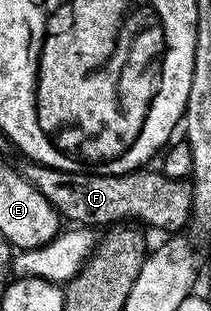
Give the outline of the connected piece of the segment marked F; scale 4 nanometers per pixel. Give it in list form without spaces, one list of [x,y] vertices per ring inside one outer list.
[[[27,160],[21,163],[18,169],[24,179],[50,200],[61,219],[72,221],[69,223],[84,228],[108,228],[137,220],[145,227],[157,226],[160,230],[180,232],[184,225],[193,221],[192,183],[183,178],[167,178],[163,172],[151,174],[148,168],[130,174],[90,174],[79,169],[55,170]]]

